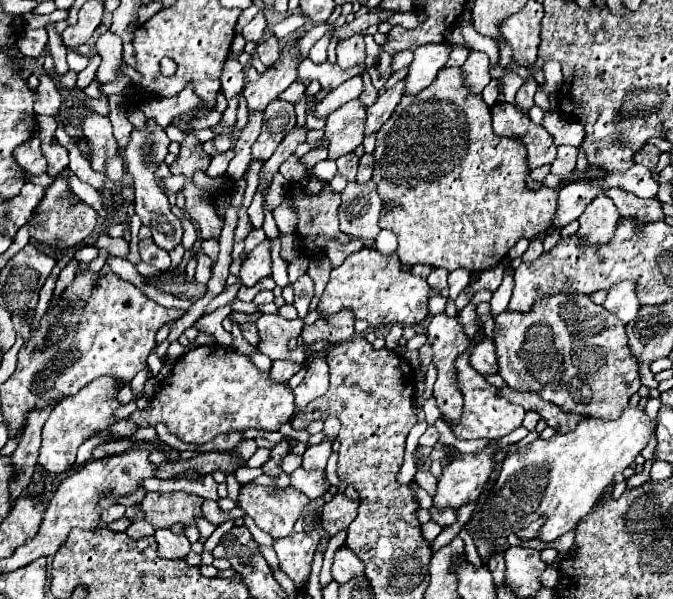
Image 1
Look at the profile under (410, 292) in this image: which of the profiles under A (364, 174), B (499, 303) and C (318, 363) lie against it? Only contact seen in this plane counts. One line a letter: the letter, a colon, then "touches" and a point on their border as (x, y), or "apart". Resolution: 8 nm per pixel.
A: apart
B: apart
C: apart

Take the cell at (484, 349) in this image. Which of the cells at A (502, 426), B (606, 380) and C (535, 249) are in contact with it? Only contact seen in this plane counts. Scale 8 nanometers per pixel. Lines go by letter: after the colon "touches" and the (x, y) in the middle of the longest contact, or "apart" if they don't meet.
A: touches (471, 364)
B: touches (496, 355)
C: apart

